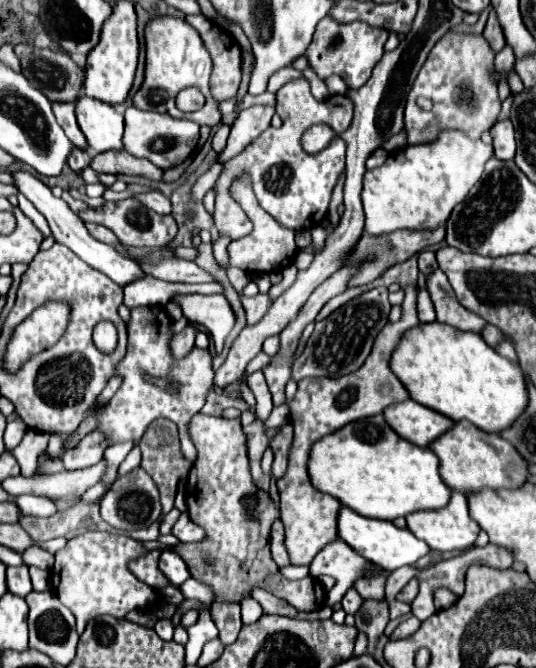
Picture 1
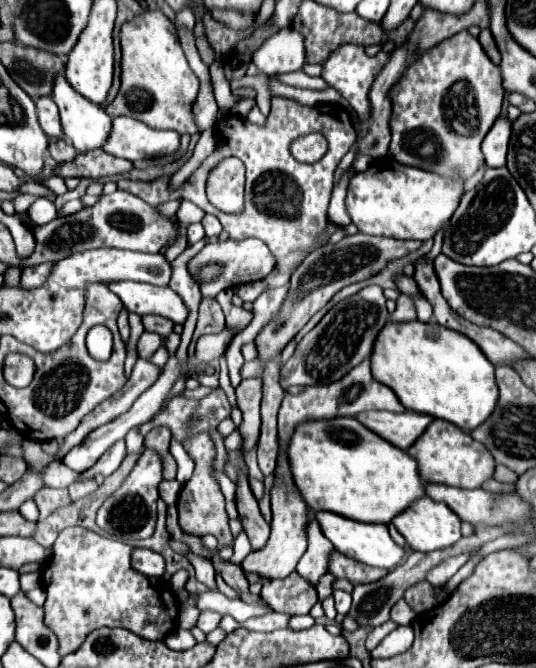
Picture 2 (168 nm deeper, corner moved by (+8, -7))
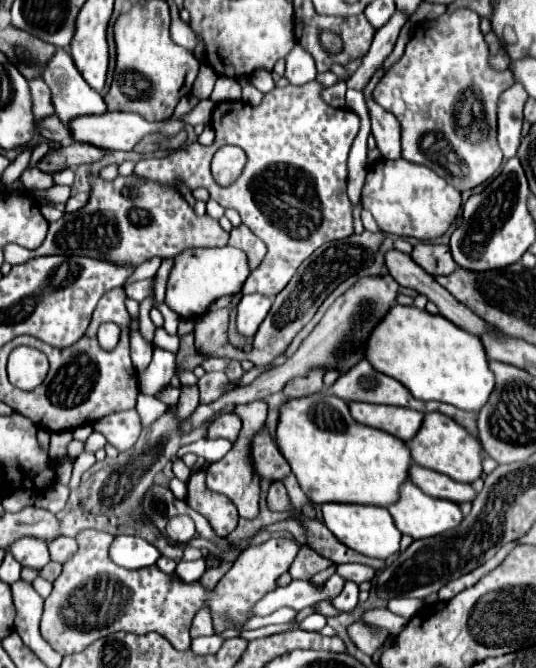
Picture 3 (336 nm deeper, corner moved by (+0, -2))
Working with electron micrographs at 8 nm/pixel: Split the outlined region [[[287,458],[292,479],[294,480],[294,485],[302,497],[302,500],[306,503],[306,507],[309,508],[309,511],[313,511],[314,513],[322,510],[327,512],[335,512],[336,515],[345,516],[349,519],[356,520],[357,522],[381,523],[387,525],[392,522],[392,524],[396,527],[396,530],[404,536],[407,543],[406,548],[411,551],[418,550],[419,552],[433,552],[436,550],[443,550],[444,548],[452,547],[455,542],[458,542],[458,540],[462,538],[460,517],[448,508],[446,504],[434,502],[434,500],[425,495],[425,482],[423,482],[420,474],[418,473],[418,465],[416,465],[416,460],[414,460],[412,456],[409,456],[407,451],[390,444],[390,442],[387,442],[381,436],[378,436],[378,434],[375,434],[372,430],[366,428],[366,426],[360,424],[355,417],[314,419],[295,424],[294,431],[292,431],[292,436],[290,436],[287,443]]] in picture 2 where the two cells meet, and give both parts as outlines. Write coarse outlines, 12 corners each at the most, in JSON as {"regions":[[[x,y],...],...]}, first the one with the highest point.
{"regions":[[[355,417],[295,424],[309,511],[389,524],[423,497],[416,460]],[[424,495],[391,520],[408,550],[462,538],[461,519]]]}

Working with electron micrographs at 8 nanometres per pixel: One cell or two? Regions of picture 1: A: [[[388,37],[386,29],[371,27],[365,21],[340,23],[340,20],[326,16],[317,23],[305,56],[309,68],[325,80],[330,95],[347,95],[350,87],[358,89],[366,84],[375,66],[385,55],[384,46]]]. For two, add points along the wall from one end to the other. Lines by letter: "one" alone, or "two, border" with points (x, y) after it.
A: two, border (325, 80), (331, 75), (339, 75), (349, 87)

